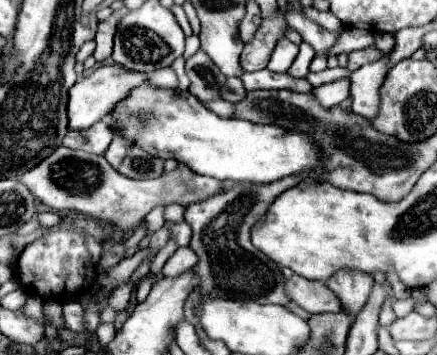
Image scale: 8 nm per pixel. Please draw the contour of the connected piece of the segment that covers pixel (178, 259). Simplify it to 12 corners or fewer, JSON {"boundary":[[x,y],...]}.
{"boundary":[[177,248],[163,274],[177,276],[197,264],[191,248]]}

